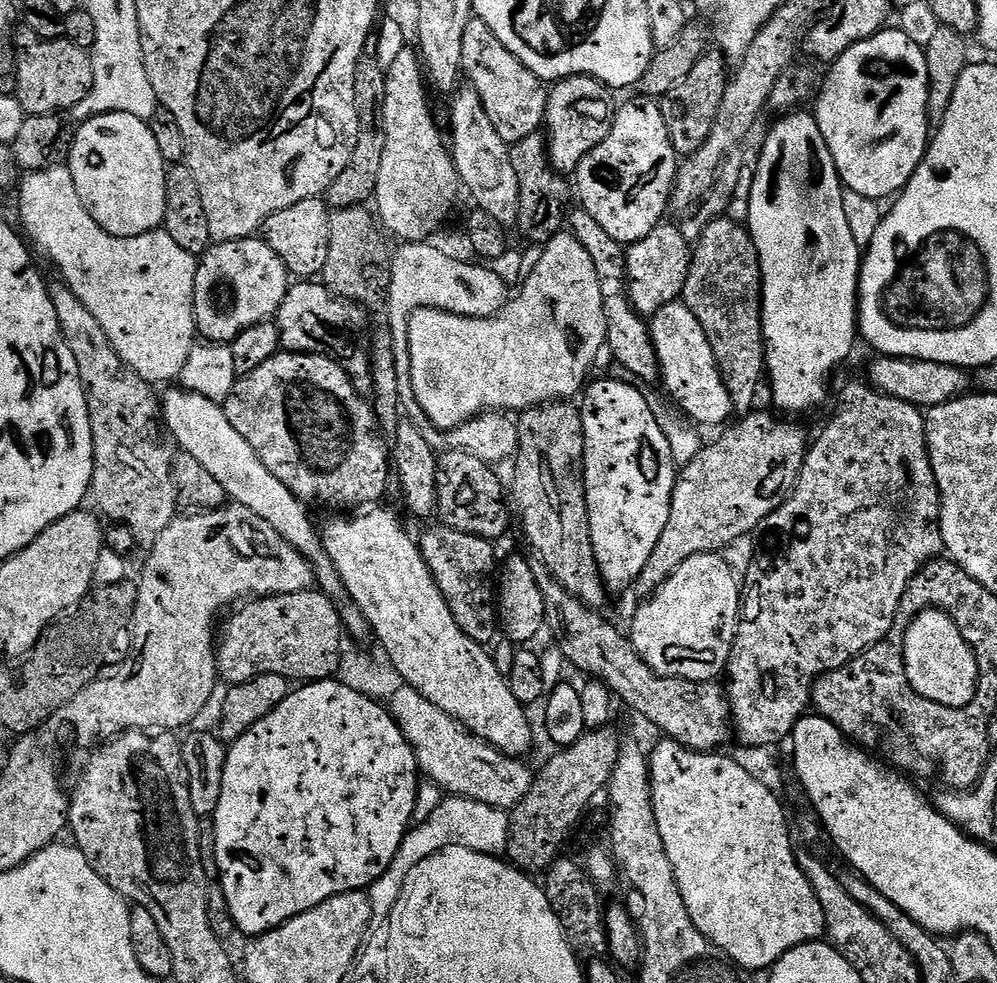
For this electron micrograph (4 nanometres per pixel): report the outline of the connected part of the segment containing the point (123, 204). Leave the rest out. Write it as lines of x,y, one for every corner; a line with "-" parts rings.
106,113
85,120
75,129
72,147
66,157
72,184
76,187
79,207
92,216
94,222
111,235
130,238
157,231
163,225
166,212
166,188
169,169
164,166
160,144
151,132
149,121
131,114

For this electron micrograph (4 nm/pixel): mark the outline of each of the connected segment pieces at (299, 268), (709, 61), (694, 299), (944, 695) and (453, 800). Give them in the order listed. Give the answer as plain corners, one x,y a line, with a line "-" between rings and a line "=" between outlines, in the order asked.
321,197
303,199
302,202
271,215
261,225
262,238
282,258
293,277
310,280
321,275
328,257
330,213
327,203
=
719,50
707,51
686,78
659,101
671,144
679,157
692,155
707,140
726,88
728,60
=
728,216
718,217
708,223
707,227
702,232
700,239
698,239
693,247
690,259
689,274
687,276
686,284
683,288
680,298
681,301
684,302
685,306
687,306
688,310
692,312
694,318
698,320
698,324
700,324
702,327
703,333
707,338
707,343
712,350
713,358
717,365
722,381
727,388
729,397
731,398
733,411
737,415
744,416
744,408
746,408
751,413
753,411
754,405
756,404
756,386
759,384
760,380
762,382
762,371
765,369
764,349
766,345
760,330
760,261
756,259
756,247
754,247
752,244
752,238
748,235
747,229
745,227
739,226
=
949,616
942,618
939,624
914,624
905,649
907,680
922,698
948,708
962,708
971,703
979,683
975,654
=
449,795
405,836
398,854
392,859
391,871
406,874
418,862
422,862
422,858
446,846
466,846
466,850
474,850
478,854
503,857
507,850
508,815
503,808
491,808
488,804
472,801
468,797

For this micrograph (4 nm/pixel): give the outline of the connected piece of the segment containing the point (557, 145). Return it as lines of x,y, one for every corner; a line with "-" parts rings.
565,76
553,84
556,85
551,85
548,94
546,117
547,155
557,173
572,174
582,158
597,148
610,132
614,108
608,105
609,89
592,76

